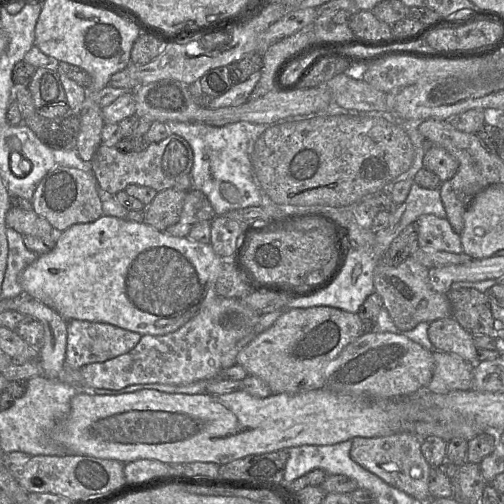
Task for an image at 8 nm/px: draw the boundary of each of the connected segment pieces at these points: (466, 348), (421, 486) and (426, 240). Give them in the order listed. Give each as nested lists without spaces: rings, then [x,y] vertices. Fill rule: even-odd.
[[[453,316],[431,322],[428,337],[434,346],[434,351],[457,354],[469,363],[478,362],[478,348],[474,336]]]
[[[400,432],[382,437],[355,437],[352,439],[350,456],[354,462],[375,474],[390,486],[393,486],[422,502],[427,502],[431,499],[429,492],[429,475],[431,466],[422,454],[421,439],[414,434]]]
[[[433,214],[422,215],[416,221],[419,227],[419,247],[425,251],[463,253],[460,234],[456,233],[447,218]]]

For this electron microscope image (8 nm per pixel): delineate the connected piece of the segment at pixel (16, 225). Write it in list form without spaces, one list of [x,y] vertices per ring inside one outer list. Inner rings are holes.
[[[11,206],[5,221],[7,227],[13,228],[21,235],[44,238],[57,233],[52,225],[45,218],[37,215],[34,210],[23,210],[17,206]]]

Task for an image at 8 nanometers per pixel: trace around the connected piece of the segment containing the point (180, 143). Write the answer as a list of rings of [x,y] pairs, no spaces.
[[[171,134],[165,139],[150,143],[140,152],[120,152],[115,146],[100,145],[91,161],[92,172],[100,188],[116,195],[130,184],[150,187],[157,192],[172,188],[176,182],[191,173],[193,151],[181,136]]]

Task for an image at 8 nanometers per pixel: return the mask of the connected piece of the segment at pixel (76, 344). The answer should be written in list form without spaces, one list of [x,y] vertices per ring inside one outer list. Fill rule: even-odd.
[[[67,320],[67,345],[65,354],[65,369],[79,370],[81,367],[100,363],[118,357],[132,350],[140,341],[142,335],[108,323],[83,320]]]

